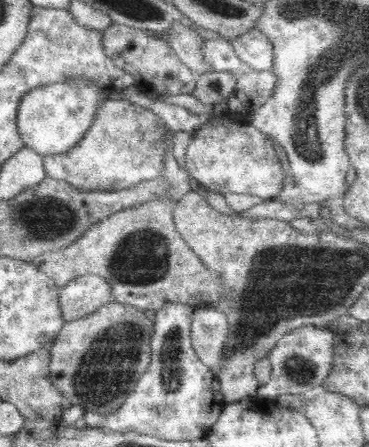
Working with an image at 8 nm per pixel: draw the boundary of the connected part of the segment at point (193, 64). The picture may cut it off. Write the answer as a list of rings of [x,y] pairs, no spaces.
[[[176,21],[172,29],[162,37],[194,74],[200,76],[209,73],[209,66],[204,58],[204,38],[200,34]]]

